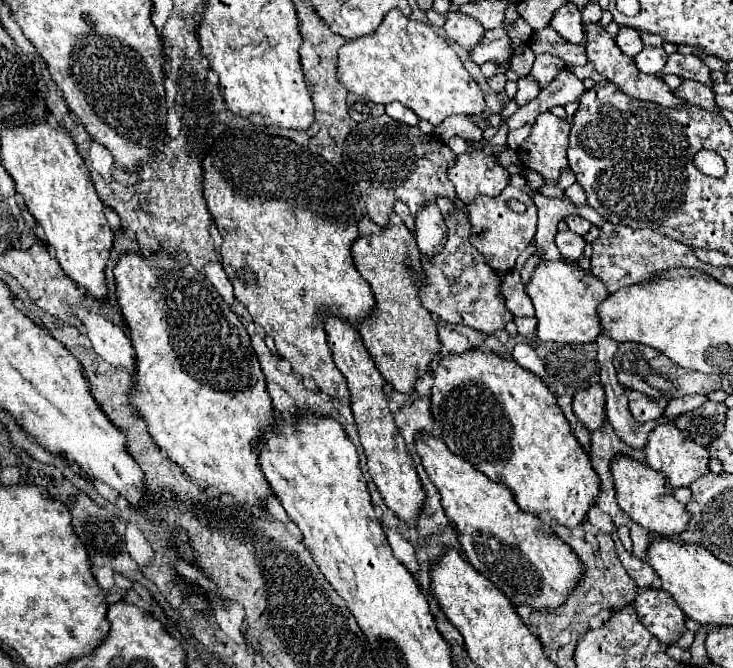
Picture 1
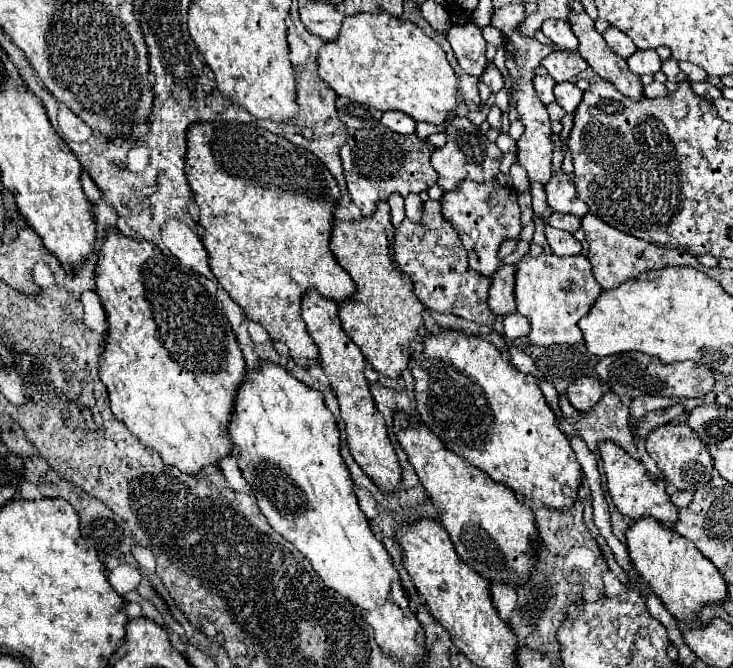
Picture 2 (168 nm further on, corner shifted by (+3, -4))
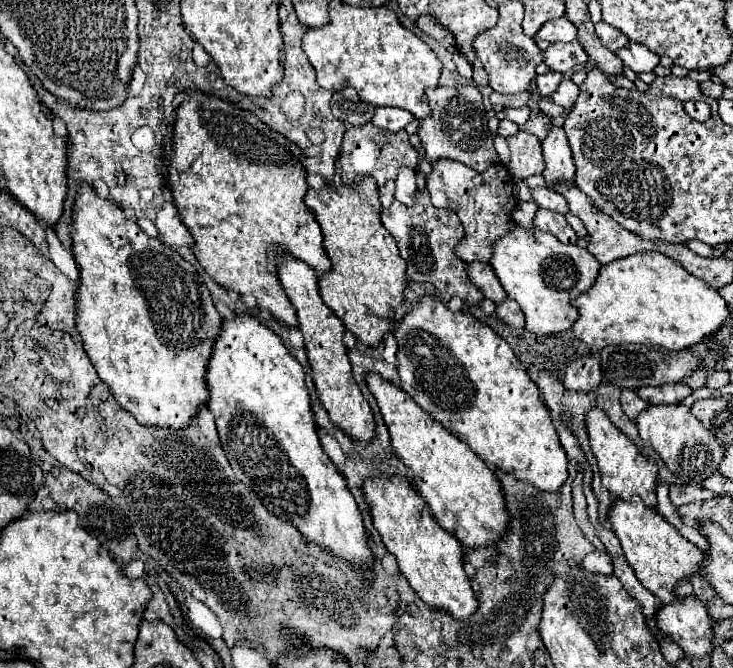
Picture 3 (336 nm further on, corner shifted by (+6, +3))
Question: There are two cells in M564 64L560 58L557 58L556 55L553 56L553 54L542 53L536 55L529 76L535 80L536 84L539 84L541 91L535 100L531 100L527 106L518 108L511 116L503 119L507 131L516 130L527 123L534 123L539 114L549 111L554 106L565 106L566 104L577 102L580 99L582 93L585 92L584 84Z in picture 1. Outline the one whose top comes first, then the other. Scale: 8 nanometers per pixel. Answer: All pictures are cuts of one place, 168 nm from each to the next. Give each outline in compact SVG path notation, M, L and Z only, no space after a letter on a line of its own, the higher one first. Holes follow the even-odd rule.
M538 54L529 76L535 80L536 84L539 84L541 90L545 90L552 82L552 79L555 79L556 75L558 75L558 71L565 67L564 64L556 55Z
M564 67L558 71L548 88L540 91L535 100L518 108L511 116L503 119L503 122L507 131L516 130L524 124L534 123L539 114L549 111L554 106L577 102L584 92L583 82L569 68Z

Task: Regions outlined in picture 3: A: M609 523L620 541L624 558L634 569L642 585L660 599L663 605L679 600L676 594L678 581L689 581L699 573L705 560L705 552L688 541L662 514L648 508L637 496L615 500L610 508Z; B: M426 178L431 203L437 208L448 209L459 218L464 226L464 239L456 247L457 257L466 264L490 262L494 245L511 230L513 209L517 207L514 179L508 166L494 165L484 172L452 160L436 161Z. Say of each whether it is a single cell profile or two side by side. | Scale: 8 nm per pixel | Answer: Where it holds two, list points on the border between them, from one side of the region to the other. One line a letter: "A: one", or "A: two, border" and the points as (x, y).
A: one
B: one

